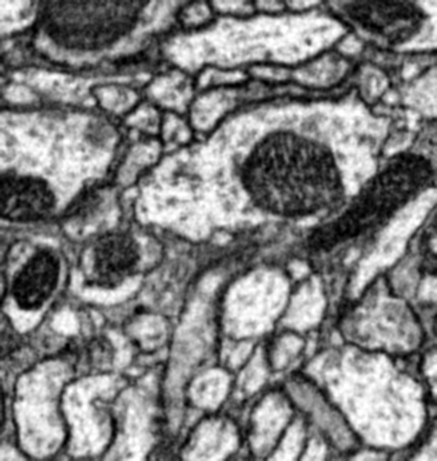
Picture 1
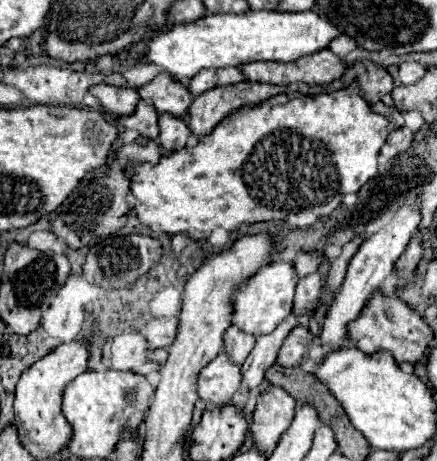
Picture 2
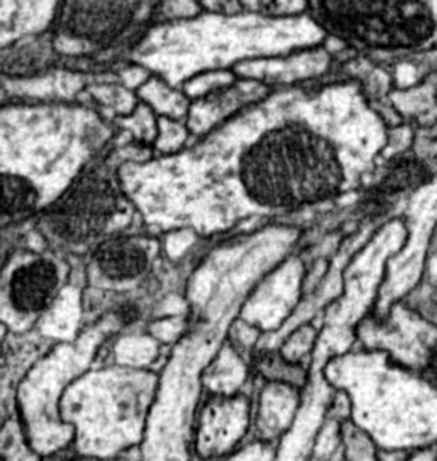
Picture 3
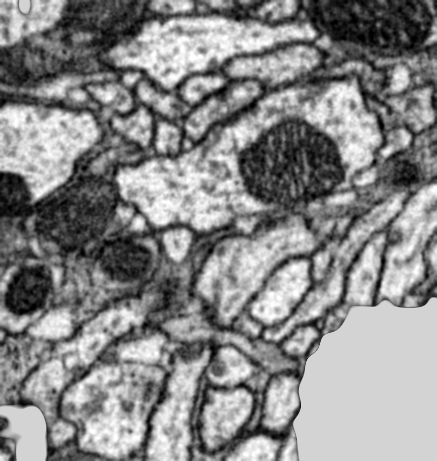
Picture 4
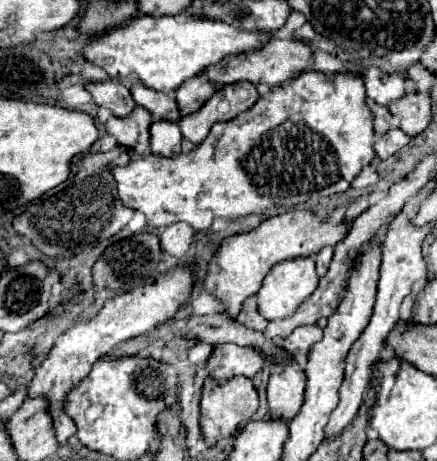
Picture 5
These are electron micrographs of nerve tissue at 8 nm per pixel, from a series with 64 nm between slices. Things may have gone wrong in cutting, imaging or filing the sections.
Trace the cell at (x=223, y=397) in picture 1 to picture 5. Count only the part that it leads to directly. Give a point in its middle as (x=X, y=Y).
(x=227, y=360)

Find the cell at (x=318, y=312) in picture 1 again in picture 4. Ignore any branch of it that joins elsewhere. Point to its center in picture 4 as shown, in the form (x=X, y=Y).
(x=321, y=259)

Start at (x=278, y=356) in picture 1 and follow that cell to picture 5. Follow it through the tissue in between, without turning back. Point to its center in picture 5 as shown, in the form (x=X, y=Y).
(x=300, y=342)

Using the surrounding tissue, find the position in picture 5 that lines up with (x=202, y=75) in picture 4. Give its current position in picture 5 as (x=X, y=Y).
(x=202, y=75)

